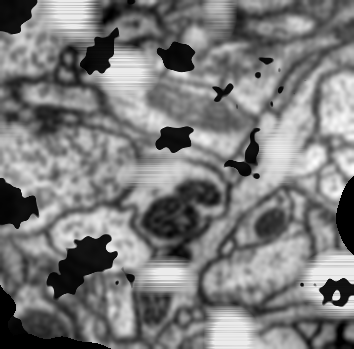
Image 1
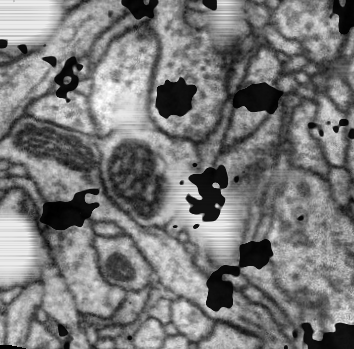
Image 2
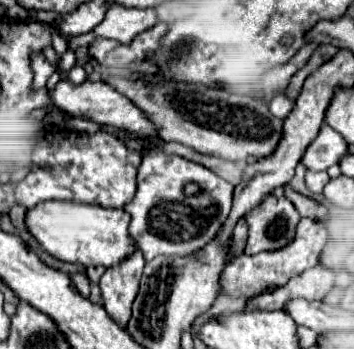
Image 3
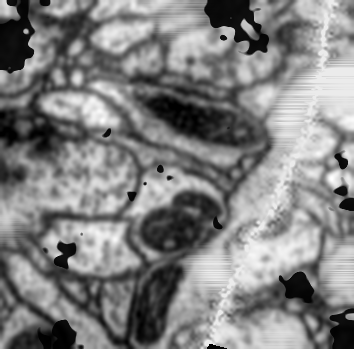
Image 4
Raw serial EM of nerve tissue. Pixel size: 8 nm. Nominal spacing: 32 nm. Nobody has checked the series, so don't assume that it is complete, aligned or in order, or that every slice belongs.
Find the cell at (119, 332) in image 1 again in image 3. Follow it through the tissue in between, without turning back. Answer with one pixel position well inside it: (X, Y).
(120, 286)

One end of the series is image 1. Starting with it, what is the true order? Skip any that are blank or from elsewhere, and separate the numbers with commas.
1, 4, 2, 3

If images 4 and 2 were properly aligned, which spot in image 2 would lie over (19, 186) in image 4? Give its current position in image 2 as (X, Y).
(185, 21)

